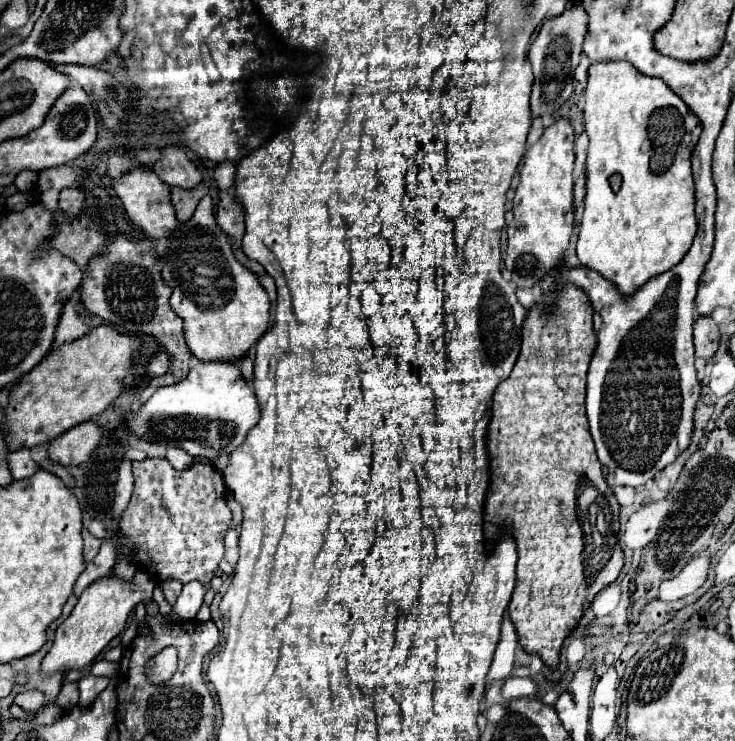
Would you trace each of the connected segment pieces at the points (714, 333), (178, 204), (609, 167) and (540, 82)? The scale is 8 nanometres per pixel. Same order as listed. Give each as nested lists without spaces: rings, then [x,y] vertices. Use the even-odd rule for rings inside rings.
[[[697,318],[695,324],[695,352],[697,356],[709,360],[719,348],[719,326],[713,318]]]
[[[199,184],[195,190],[179,190],[177,186],[171,188],[171,204],[173,204],[175,216],[181,224],[185,224],[193,216],[199,200],[205,194],[207,194],[207,188],[203,184]]]
[[[621,60],[593,62],[589,66],[583,116],[585,132],[589,136],[587,196],[577,240],[577,256],[583,266],[589,266],[613,282],[617,292],[627,298],[651,278],[671,270],[679,260],[683,260],[693,244],[697,220],[691,152],[699,140],[701,122],[663,80],[643,76],[639,70],[635,70],[635,66]],[[613,174],[621,174],[623,178],[619,192],[613,192],[609,186],[609,178]]]
[[[571,6],[567,8],[563,14],[547,20],[541,30],[539,36],[535,38],[531,50],[529,50],[529,62],[533,66],[533,74],[535,74],[535,84],[533,84],[533,92],[531,92],[531,110],[533,110],[533,118],[543,116],[545,112],[553,112],[557,102],[565,102],[571,92],[573,92],[573,72],[579,66],[581,60],[581,44],[583,44],[583,36],[587,32],[587,12],[579,6]]]

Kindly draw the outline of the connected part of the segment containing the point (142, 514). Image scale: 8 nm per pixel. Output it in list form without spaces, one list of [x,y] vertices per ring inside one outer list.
[[[145,458],[133,462],[133,476],[135,490],[121,514],[119,528],[135,544],[133,560],[137,568],[159,580],[175,578],[183,584],[191,580],[209,584],[225,554],[221,532],[231,524],[221,472],[205,462],[195,462],[187,470],[175,470],[165,458]]]

